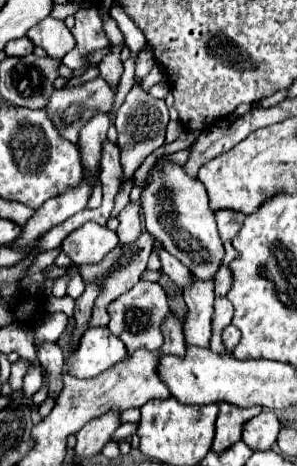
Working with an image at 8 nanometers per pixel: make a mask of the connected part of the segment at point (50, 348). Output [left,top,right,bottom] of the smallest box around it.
[37,343,65,399]

